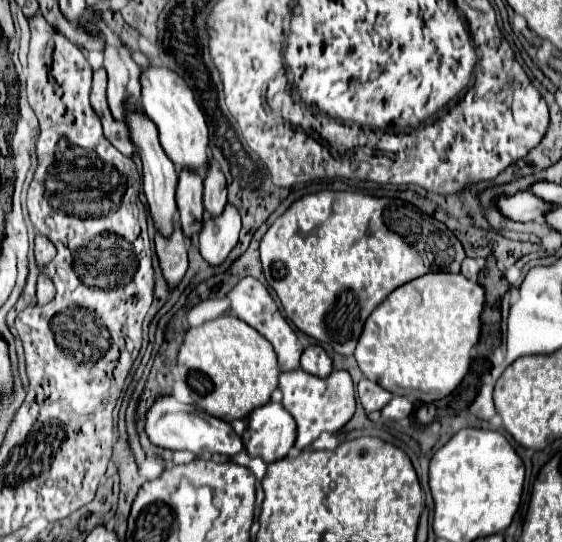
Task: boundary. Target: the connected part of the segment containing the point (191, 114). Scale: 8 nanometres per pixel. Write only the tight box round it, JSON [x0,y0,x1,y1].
[140,67,210,175]

